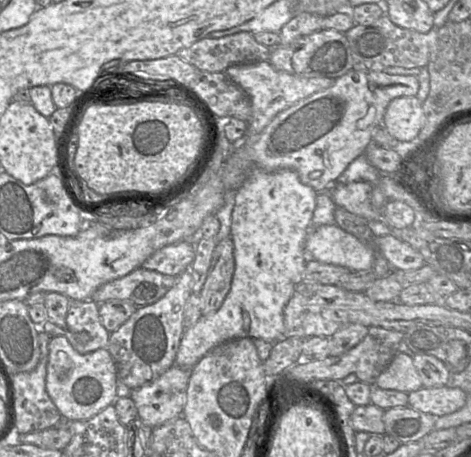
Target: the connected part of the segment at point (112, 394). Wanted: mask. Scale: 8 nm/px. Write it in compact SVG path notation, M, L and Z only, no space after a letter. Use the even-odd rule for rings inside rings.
M63 335L51 336L48 345L46 390L60 414L67 421L88 420L115 402L118 373L113 357L107 348L86 354L79 353ZM59 352L64 352L72 361L65 378L57 376Z

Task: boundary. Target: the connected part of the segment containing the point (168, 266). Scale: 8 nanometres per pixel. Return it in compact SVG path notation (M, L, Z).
M179 241L155 252L143 263L142 268L178 277L190 269L194 259L195 245L188 241Z

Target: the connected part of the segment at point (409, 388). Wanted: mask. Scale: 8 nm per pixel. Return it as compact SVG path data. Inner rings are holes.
M398 352L388 367L376 380L381 389L391 389L410 393L423 387L421 377L413 363L413 358Z

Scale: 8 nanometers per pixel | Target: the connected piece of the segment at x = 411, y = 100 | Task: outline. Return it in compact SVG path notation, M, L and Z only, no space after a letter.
M416 96L393 99L386 108L383 124L389 133L402 142L414 141L425 123L423 102Z

